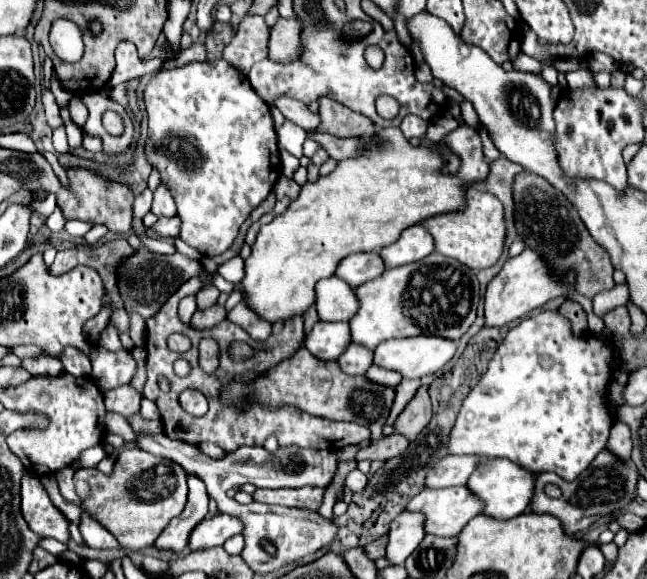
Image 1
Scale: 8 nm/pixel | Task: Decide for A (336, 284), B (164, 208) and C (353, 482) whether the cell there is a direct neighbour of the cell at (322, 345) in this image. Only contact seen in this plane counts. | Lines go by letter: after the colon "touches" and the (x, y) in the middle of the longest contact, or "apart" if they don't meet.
A: touches (333, 321)
B: apart
C: apart

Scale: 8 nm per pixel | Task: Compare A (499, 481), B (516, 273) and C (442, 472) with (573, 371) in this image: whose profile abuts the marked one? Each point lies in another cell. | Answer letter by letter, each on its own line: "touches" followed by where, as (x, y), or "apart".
A: touches (511, 461)
B: touches (525, 317)
C: touches (465, 454)

